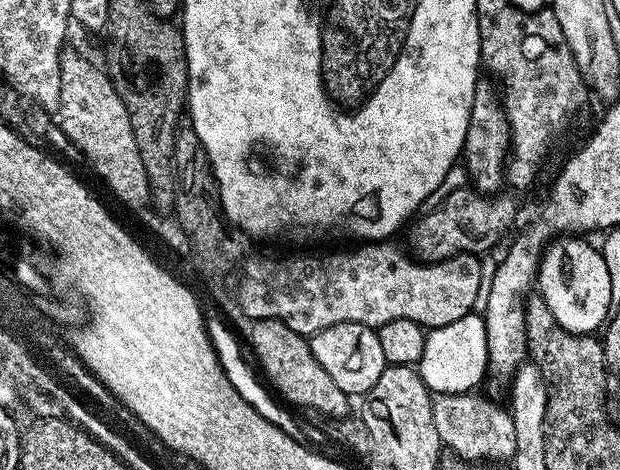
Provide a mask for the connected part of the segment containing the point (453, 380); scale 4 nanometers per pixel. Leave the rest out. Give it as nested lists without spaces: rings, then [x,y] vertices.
[[[471,314],[456,318],[456,322],[448,322],[448,326],[443,328],[427,331],[424,354],[418,360],[416,371],[431,393],[438,396],[460,396],[473,393],[477,389],[474,387],[483,377],[487,377],[487,362],[486,321],[481,315]]]

